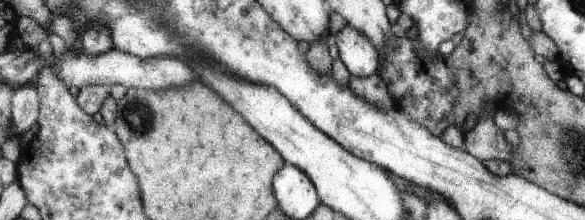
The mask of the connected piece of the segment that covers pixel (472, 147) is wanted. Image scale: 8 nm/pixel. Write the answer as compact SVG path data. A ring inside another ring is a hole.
M490 110L478 114L476 125L466 133L465 141L461 141L462 148L483 163L492 159L510 160L514 152L514 147L506 140L504 131L494 124L492 114L494 111Z

